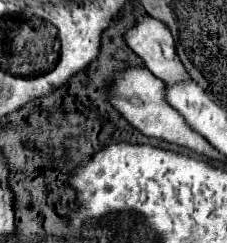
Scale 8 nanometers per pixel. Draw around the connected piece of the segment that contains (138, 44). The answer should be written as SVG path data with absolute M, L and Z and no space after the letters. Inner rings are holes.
M151 17L139 19L139 23L125 33L125 41L143 59L143 65L167 85L191 81L177 57L175 41L161 21L153 21Z

